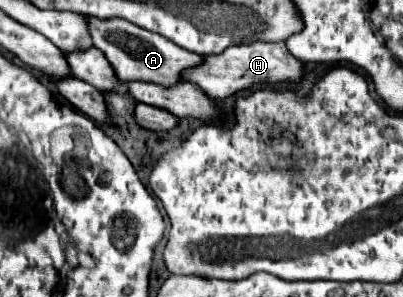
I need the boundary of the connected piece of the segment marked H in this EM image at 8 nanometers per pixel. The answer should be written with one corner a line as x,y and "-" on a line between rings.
253,42
247,46
229,46
221,54
209,54
205,56
203,64
185,70
183,78
187,82
193,82
203,88
205,94
209,94
215,100
225,100
241,90
249,90
253,86
275,86
283,82
301,82
305,74
303,62
299,62
283,42
279,44
265,44
265,42

